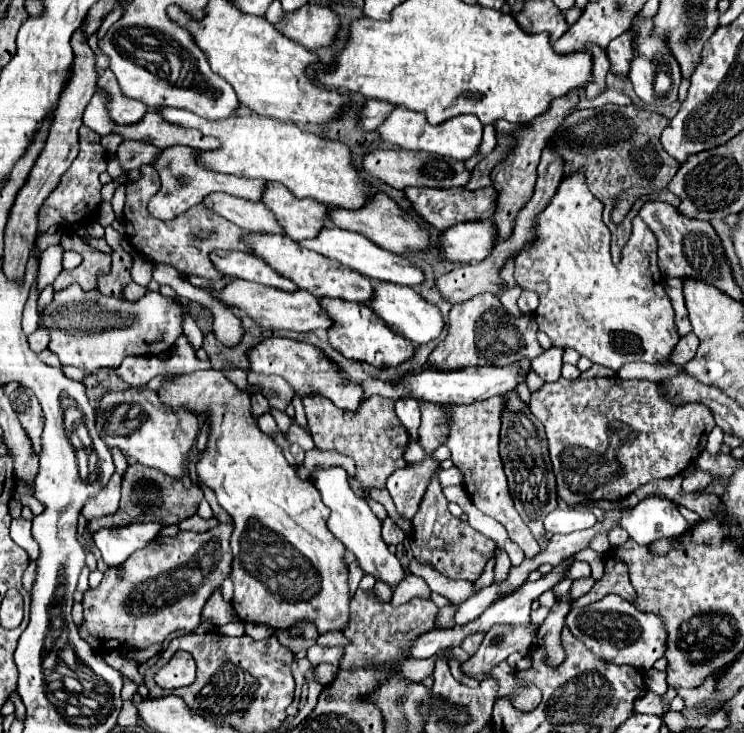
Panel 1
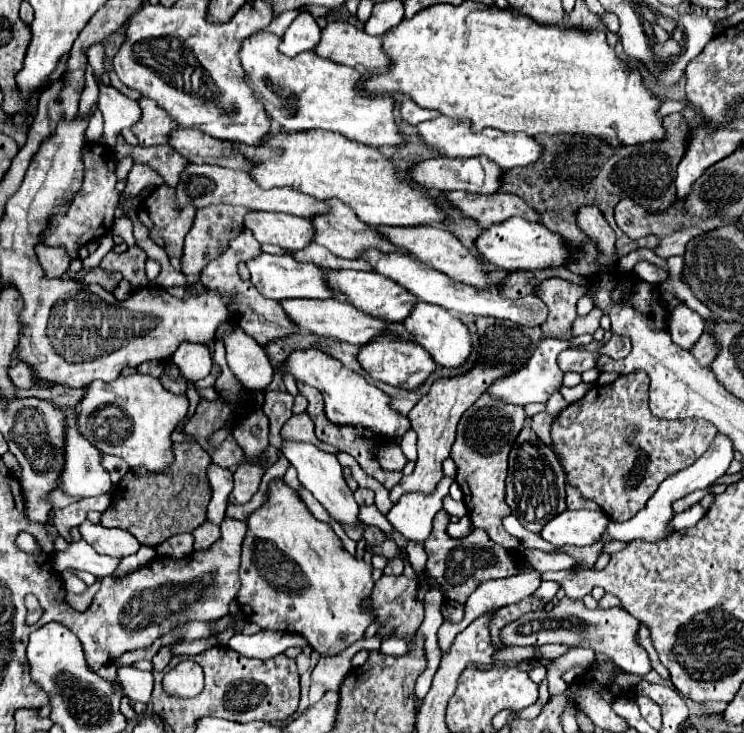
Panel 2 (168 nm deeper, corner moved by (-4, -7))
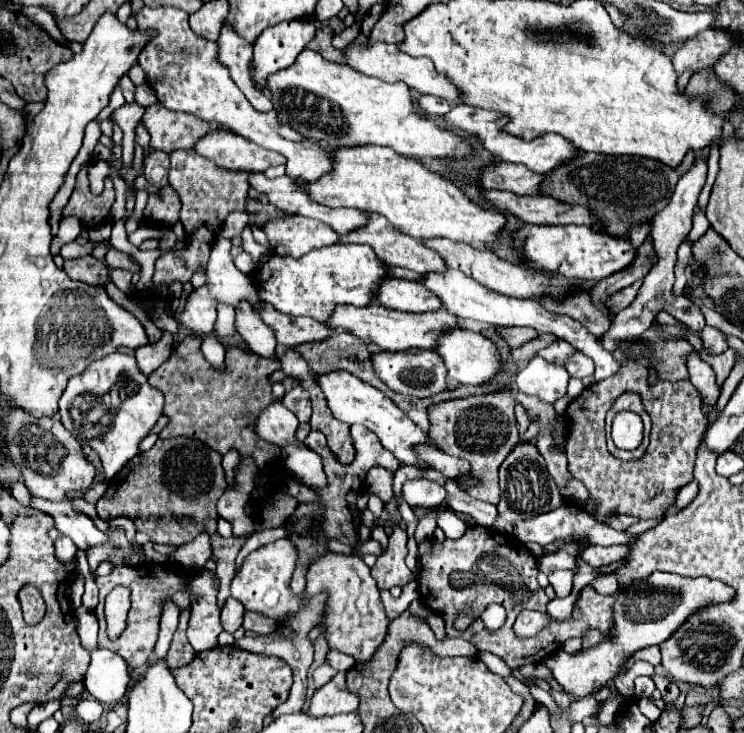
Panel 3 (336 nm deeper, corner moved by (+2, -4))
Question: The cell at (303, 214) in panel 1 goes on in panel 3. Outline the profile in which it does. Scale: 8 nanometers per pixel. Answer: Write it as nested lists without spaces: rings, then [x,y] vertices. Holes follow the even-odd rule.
[[[371,213],[369,223],[365,227],[361,227],[361,231],[353,231],[353,235],[345,235],[345,239],[341,239],[341,243],[365,243],[365,245],[371,245],[375,249],[377,257],[383,259],[391,267],[405,267],[405,269],[413,269],[417,273],[443,273],[447,269],[445,261],[441,259],[441,255],[437,251],[425,247],[421,239],[405,235],[397,227],[393,227],[383,215],[377,215],[377,213]]]

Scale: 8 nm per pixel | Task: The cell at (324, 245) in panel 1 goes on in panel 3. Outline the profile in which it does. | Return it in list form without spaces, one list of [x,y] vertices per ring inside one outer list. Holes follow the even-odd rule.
[[[449,269],[449,271],[445,271],[445,275],[427,275],[425,281],[421,281],[421,283],[425,287],[429,287],[429,291],[433,291],[437,297],[441,297],[445,309],[453,311],[453,315],[461,315],[461,319],[473,319],[473,321],[481,321],[481,323],[489,323],[489,325],[497,325],[497,327],[531,327],[541,333],[551,333],[561,341],[567,341],[579,353],[583,353],[595,361],[595,375],[593,375],[595,381],[615,375],[617,369],[621,367],[621,363],[613,357],[613,353],[601,345],[601,339],[597,335],[593,335],[587,327],[583,327],[579,321],[575,321],[567,315],[549,313],[539,301],[499,295],[457,269]]]

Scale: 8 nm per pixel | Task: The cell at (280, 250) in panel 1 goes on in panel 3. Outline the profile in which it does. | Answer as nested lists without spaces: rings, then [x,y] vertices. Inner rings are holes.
[[[385,279],[387,283],[381,285],[381,295],[377,295],[377,301],[381,301],[385,307],[393,307],[397,311],[409,311],[409,313],[425,313],[425,311],[437,311],[443,307],[441,299],[427,291],[421,283],[405,281],[405,279]]]

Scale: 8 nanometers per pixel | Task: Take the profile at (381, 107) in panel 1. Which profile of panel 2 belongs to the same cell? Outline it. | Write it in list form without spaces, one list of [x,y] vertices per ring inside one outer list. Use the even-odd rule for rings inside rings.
[[[409,100],[401,102],[399,114],[401,114],[401,120],[403,120],[405,124],[411,124],[411,126],[415,126],[417,122],[423,122],[423,120],[427,120],[427,118],[437,118],[437,116],[439,116],[439,114],[435,114],[435,110],[419,108],[415,102],[409,102]]]

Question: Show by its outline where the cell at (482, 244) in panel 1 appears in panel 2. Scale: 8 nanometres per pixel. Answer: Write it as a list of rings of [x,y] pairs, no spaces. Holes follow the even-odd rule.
[[[511,218],[487,228],[475,240],[475,248],[485,262],[491,262],[503,270],[547,268],[547,266],[567,264],[567,260],[571,258],[571,250],[563,246],[563,240],[557,234],[547,232],[547,228],[541,222],[527,222],[523,218]]]

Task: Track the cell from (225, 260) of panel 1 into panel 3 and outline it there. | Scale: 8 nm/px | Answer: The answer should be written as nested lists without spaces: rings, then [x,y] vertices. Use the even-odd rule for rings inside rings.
[[[337,243],[333,247],[313,249],[299,259],[273,255],[253,277],[259,297],[265,303],[271,303],[277,311],[325,321],[333,315],[337,305],[369,307],[379,285],[389,277],[389,269],[371,247]]]

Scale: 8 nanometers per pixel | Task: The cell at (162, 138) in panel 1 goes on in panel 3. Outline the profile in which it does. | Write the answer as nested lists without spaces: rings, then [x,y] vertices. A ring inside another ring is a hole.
[[[217,131],[217,135],[205,135],[205,139],[197,143],[197,153],[233,171],[265,171],[271,165],[287,163],[281,153],[263,149],[241,135],[223,131]]]

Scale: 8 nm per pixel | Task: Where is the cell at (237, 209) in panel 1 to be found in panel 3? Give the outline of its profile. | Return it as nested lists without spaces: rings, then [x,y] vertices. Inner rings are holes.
[[[301,215],[277,219],[277,223],[269,223],[263,231],[271,241],[271,253],[293,259],[309,253],[311,249],[339,243],[339,235],[329,225]]]

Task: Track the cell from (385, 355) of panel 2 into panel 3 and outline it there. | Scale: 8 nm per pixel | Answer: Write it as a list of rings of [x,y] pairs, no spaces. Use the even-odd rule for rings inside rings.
[[[381,351],[373,355],[373,367],[377,367],[379,379],[385,381],[389,389],[417,399],[453,389],[447,383],[447,367],[443,363],[443,357],[435,351],[397,351],[397,353]]]

